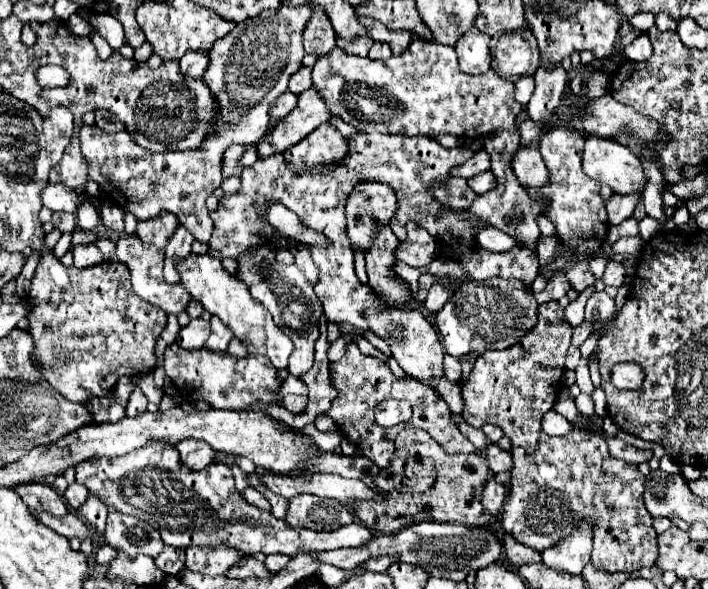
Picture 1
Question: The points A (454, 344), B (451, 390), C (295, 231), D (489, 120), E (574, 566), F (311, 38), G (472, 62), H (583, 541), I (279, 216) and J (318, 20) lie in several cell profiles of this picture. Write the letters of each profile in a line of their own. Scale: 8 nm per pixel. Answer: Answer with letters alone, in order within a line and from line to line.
A
B
C I
D
E H
F J
G

